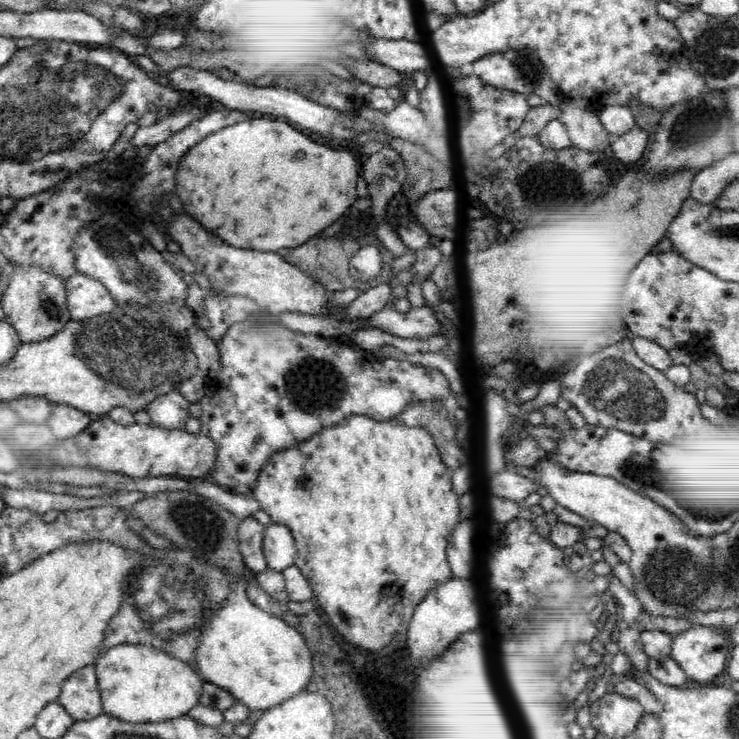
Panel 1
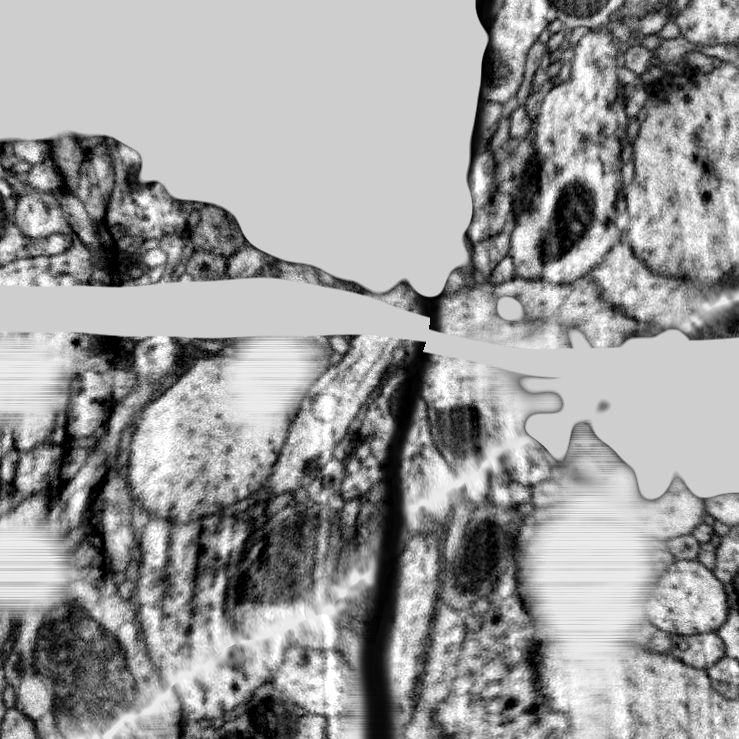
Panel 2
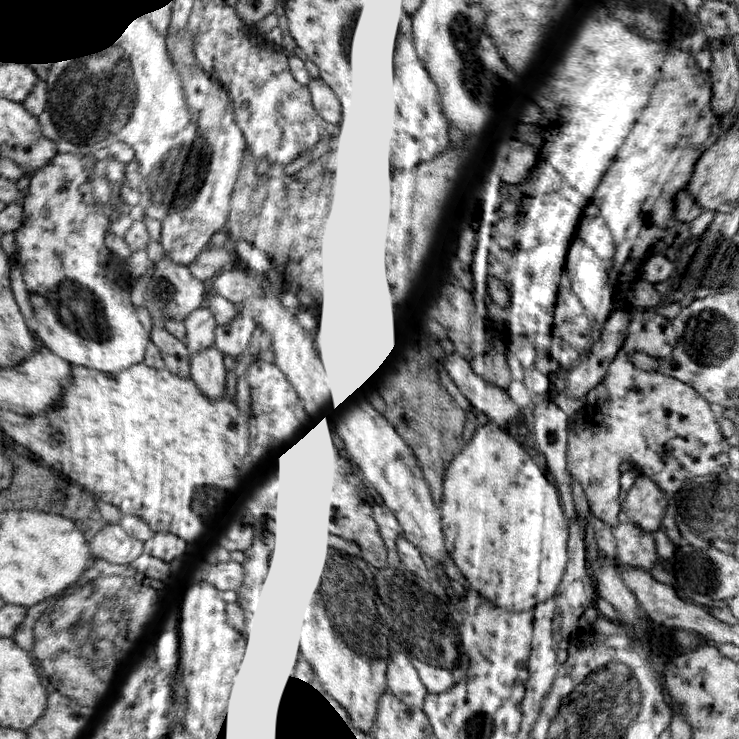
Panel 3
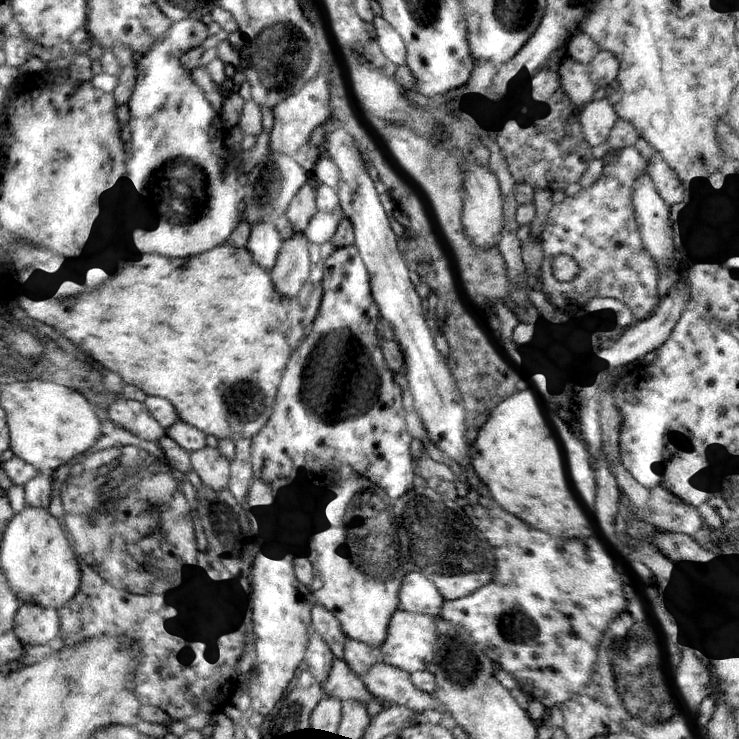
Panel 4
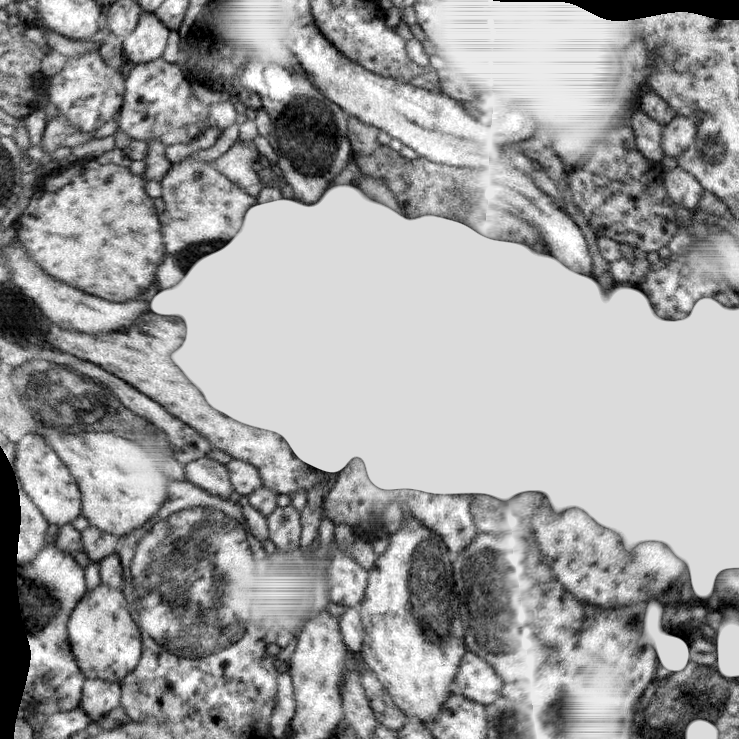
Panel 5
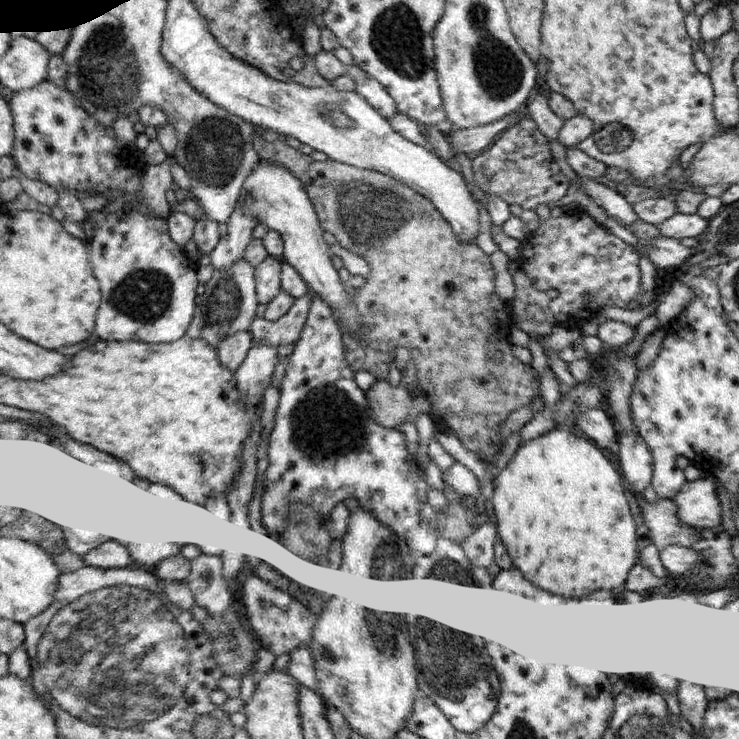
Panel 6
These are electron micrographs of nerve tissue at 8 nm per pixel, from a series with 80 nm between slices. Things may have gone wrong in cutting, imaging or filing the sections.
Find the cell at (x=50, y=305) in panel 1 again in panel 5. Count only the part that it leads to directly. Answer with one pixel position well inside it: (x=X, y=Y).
(x=460, y=727)

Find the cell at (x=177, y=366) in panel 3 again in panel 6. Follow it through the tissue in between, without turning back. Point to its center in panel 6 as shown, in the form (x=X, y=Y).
(x=233, y=349)

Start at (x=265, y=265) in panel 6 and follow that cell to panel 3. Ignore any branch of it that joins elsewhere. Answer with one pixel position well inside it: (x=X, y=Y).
(x=199, y=330)

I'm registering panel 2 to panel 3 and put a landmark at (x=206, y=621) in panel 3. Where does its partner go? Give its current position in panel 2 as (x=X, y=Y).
(x=409, y=601)

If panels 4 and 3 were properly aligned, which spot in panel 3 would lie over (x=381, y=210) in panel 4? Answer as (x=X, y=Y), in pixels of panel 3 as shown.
(x=293, y=318)

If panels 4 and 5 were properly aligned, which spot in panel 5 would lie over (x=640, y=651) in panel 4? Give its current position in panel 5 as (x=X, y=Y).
(x=661, y=709)

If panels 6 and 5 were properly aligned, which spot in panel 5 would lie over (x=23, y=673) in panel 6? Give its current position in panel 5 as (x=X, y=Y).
(x=117, y=592)

